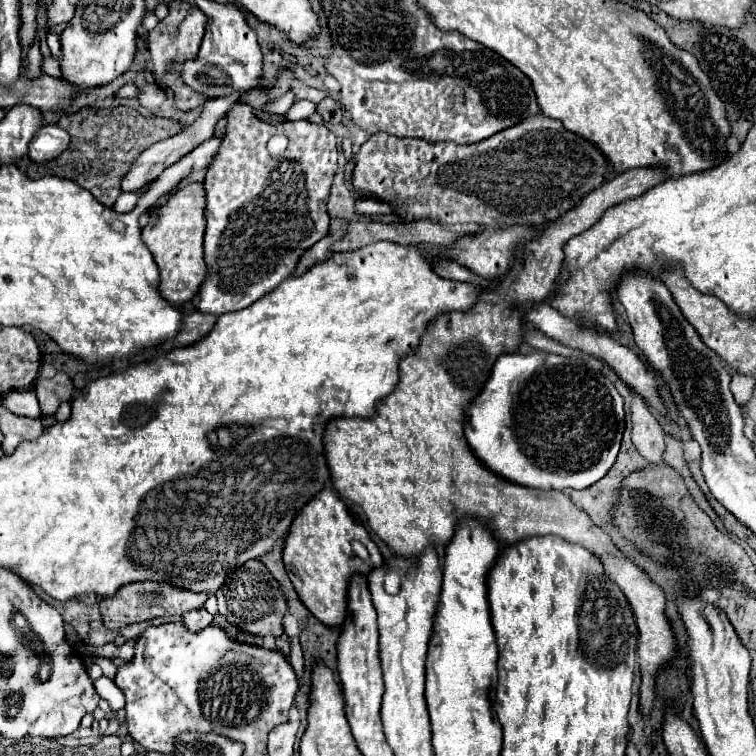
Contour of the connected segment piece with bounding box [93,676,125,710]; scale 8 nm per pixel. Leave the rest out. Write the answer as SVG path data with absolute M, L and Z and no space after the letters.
M101 676L101 678L99 678L99 680L95 680L93 684L95 684L97 694L99 694L101 698L105 698L105 700L111 704L111 708L113 708L113 710L119 710L119 708L123 708L123 706L125 706L123 692L119 690L119 686L117 686L111 678Z

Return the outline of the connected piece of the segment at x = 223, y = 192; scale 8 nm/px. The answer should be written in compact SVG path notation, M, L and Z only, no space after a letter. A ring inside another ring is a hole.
M235 102L227 112L227 130L221 148L207 170L207 232L205 232L205 262L207 278L199 290L199 310L211 314L237 312L281 284L295 272L299 258L321 238L329 234L331 218L327 214L327 202L331 184L337 170L337 138L335 134L309 120L267 124L255 116L253 106L247 102ZM275 134L285 134L289 146L281 156L273 156L267 150L267 142Z

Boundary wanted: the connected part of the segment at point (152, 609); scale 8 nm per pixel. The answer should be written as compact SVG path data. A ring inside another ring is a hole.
M135 582L135 584L127 584L123 588L119 588L119 592L113 598L103 598L99 602L99 610L101 610L101 618L103 624L109 630L117 630L129 622L141 622L141 620L149 620L155 616L165 616L165 614L185 614L189 610L201 608L205 604L207 596L205 594L195 594L183 588L175 588L169 586L165 582Z

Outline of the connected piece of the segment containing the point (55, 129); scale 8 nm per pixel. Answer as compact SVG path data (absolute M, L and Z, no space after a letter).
M45 124L29 144L29 158L33 162L49 162L71 144L71 136L59 124Z

